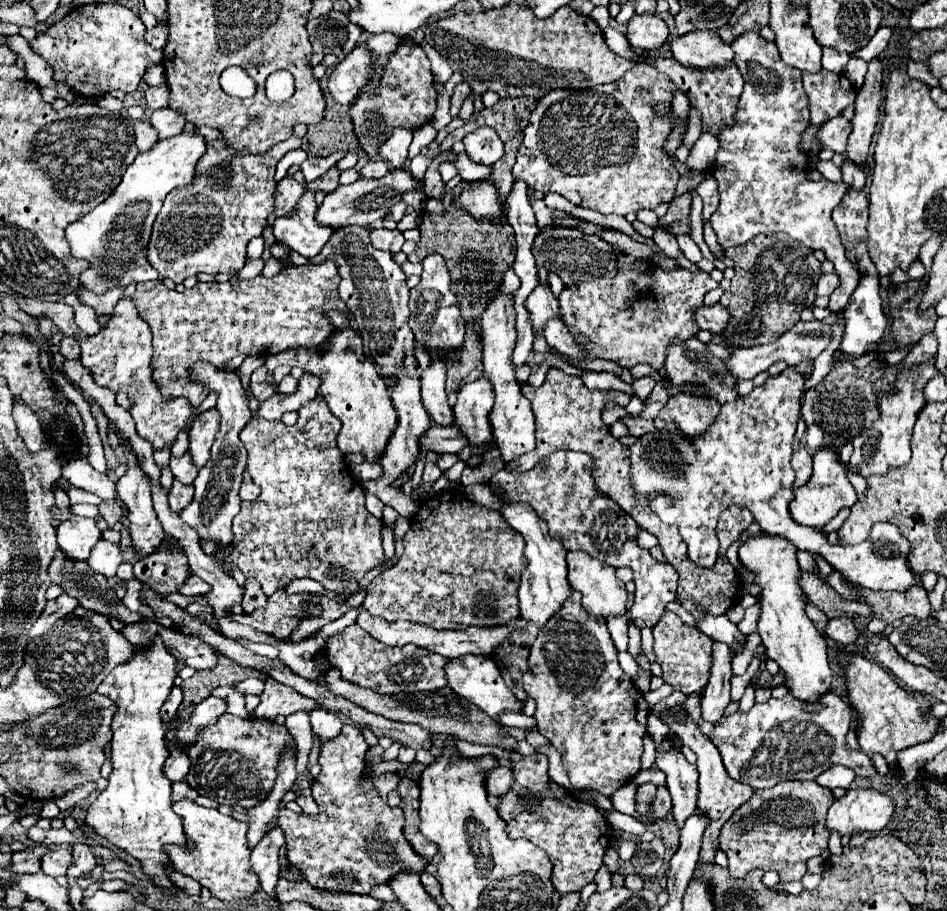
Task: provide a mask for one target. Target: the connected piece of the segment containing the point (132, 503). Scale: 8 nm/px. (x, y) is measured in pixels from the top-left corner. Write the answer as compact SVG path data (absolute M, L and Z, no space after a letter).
M126 446L128 456L128 472L118 480L116 492L122 502L128 506L130 520L130 538L132 546L140 556L150 556L164 542L164 530L156 518L150 498L150 482L148 476L140 470L134 452Z

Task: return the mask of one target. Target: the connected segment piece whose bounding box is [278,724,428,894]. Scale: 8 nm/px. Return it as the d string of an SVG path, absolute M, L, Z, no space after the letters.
M346 724L342 728L342 734L330 742L324 744L320 752L318 764L322 766L320 776L312 782L312 798L316 798L318 804L318 816L304 816L280 810L278 826L282 828L286 836L286 860L290 866L298 868L300 874L308 884L320 890L328 892L350 892L350 894L370 894L374 886L388 884L392 876L404 872L424 872L428 860L422 860L422 856L416 856L412 852L412 846L408 844L402 828L404 828L404 812L400 808L390 808L375 789L370 792L358 790L358 782L366 768L366 750L368 744L360 732L358 726Z

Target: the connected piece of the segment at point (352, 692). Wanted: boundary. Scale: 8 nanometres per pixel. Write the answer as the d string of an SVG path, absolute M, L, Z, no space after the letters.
M332 668L326 672L326 678L320 680L322 686L326 686L330 692L344 696L346 700L358 704L360 708L380 714L388 720L394 722L404 722L404 724L420 724L422 728L428 728L434 734L446 734L452 738L460 738L460 740L468 740L474 744L486 744L486 746L500 746L506 752L518 752L518 744L514 738L510 738L502 726L492 720L490 716L484 716L484 712L480 712L480 708L476 708L474 704L468 706L468 700L464 700L462 696L456 696L452 692L452 688L440 688L434 692L416 692L416 694L400 694L400 696L380 696L370 688L360 688L354 686L350 682L344 682L340 678L340 674Z

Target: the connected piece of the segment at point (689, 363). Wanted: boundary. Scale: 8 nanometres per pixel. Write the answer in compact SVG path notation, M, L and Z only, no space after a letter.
M690 338L682 344L672 344L672 348L668 350L666 372L674 384L690 384L694 388L704 386L706 388L704 396L714 398L718 404L726 404L740 398L740 394L736 392L736 378L724 368L724 362L720 358L708 352L706 344L702 344L698 338Z

